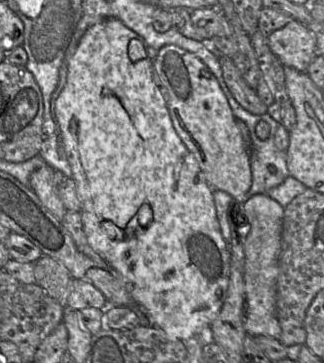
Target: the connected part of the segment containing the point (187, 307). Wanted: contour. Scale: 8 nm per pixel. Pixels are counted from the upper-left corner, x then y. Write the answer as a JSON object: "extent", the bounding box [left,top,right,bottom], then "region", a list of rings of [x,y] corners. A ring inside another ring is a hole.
{"extent":[50,18,231,345],"region":[[[116,18],[105,19],[91,26],[81,38],[78,47],[70,59],[65,60],[68,67],[66,83],[62,91],[53,91],[50,100],[50,115],[57,124],[61,134],[62,145],[75,181],[77,195],[81,202],[81,219],[87,241],[92,249],[98,253],[124,279],[127,289],[134,303],[145,311],[152,326],[162,329],[173,341],[186,341],[200,336],[203,345],[210,339],[210,325],[217,317],[229,285],[231,268],[231,252],[221,233],[216,215],[212,191],[194,155],[184,145],[175,131],[165,100],[160,95],[153,81],[153,63],[157,50],[150,47],[146,41],[133,30],[125,26]],[[102,221],[111,221],[124,232],[121,240],[110,239],[102,230]]]}

